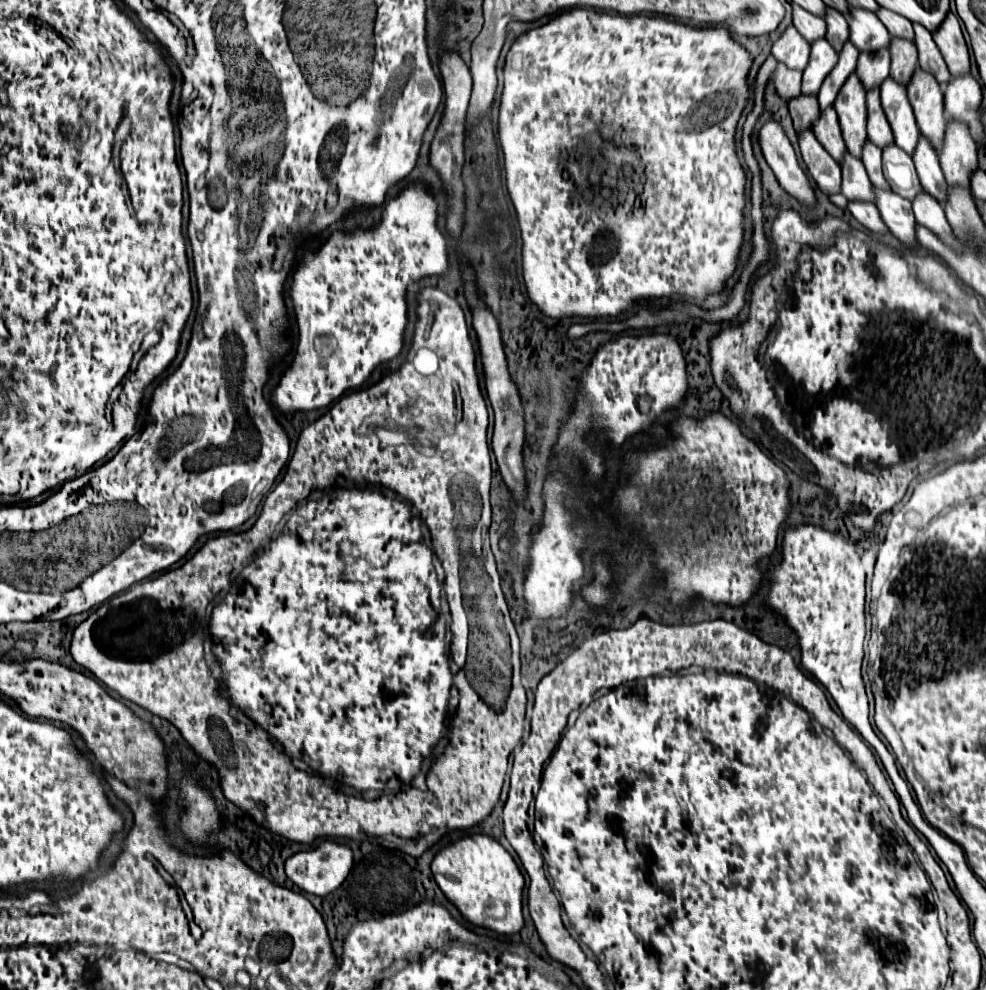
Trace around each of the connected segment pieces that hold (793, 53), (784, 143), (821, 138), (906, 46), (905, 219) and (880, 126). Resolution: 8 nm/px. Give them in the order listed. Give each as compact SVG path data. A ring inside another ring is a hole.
M790 24L774 42L772 54L778 62L784 62L788 68L804 70L810 56L810 44L800 36L794 24Z
M768 120L760 128L760 148L768 162L768 166L774 170L780 186L796 196L800 202L812 206L814 204L814 190L804 176L802 168L798 166L796 152L782 128L780 122Z
M832 106L820 112L820 118L812 124L812 130L814 130L818 142L832 154L832 158L836 158L836 162L840 162L846 146L842 140L840 124L838 124L838 114Z
M892 38L890 54L892 54L890 76L896 78L896 82L900 82L900 84L908 84L918 66L918 54L916 54L914 42L910 42L906 38Z
M874 188L874 196L876 196L876 208L884 224L888 226L888 230L906 246L914 246L916 244L916 234L914 234L916 220L912 214L910 200L902 198L900 194L892 190L882 190L882 188Z
M872 88L866 94L866 106L868 106L868 140L874 142L878 148L884 148L894 142L890 124L886 120L886 114L880 104L880 90Z

